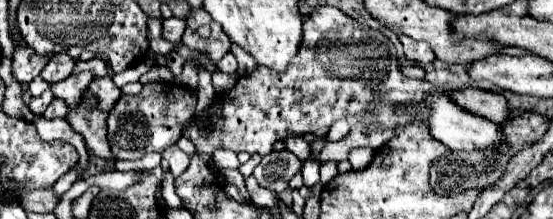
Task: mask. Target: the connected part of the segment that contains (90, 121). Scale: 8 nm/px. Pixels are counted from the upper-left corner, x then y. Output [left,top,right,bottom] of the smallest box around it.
[66,89,114,161]

